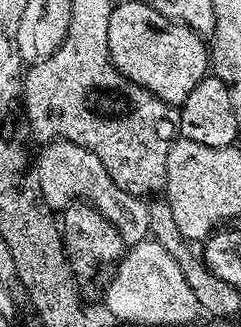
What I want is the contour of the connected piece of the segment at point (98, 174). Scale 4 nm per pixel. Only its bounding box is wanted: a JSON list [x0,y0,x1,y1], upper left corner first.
[37,140,151,245]

